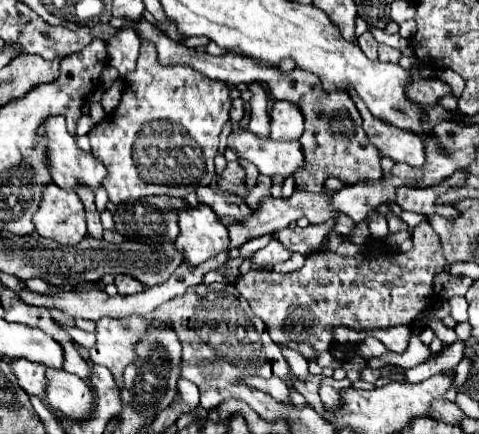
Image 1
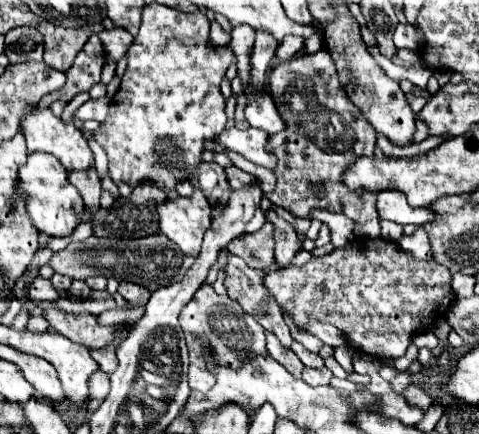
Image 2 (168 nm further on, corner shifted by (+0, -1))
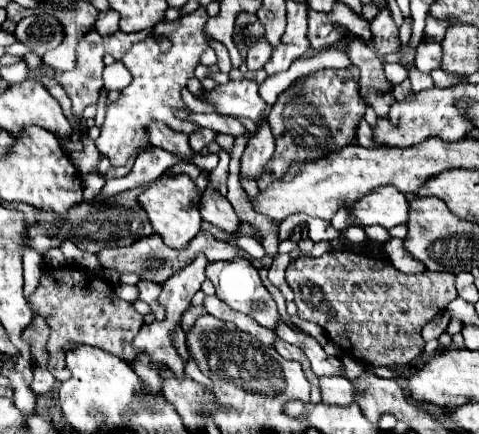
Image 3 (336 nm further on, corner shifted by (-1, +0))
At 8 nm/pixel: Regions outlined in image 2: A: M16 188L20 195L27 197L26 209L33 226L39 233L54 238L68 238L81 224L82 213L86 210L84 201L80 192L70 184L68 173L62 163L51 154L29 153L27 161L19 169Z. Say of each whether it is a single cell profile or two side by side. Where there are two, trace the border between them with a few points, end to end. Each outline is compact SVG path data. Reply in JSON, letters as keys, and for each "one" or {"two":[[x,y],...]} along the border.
{"A":"one"}

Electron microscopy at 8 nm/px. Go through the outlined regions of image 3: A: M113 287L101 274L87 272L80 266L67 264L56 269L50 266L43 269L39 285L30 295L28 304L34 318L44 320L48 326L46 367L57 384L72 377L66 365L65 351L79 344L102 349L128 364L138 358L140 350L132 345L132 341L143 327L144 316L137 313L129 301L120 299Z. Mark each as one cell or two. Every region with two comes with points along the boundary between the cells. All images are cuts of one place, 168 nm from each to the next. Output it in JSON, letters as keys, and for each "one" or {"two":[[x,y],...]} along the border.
{"A":"one"}

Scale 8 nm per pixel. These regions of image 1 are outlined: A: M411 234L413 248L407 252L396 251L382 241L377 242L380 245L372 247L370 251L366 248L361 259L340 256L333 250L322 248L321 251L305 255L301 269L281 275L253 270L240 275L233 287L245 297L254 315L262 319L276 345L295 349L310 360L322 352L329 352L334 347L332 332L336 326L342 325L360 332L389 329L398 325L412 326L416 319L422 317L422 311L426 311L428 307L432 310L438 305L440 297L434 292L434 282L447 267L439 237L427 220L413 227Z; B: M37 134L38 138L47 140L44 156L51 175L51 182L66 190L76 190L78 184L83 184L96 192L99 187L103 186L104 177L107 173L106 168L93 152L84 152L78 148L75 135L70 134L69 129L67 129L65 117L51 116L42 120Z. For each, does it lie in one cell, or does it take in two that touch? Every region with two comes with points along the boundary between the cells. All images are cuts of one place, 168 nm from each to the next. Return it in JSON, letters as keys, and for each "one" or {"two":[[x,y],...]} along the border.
{"A":"one","B":"one"}

